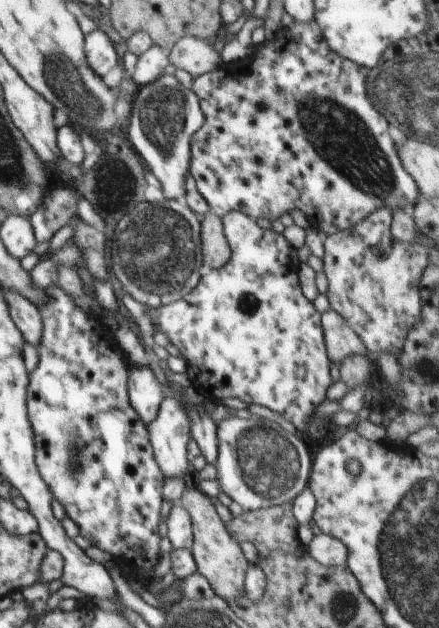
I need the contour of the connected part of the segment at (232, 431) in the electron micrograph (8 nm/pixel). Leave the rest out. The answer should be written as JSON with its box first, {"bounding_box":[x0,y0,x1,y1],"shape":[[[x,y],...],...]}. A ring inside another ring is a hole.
{"bounding_box":[215,416,313,511],"shape":[[[232,416],[223,419],[217,425],[218,459],[215,461],[217,480],[221,490],[239,503],[244,511],[271,508],[286,502],[292,503],[304,488],[308,487],[309,477],[313,471],[313,461],[308,446],[303,442],[299,432],[283,423],[269,423],[262,418]]]}

